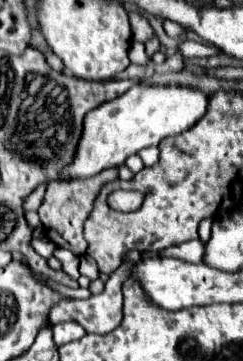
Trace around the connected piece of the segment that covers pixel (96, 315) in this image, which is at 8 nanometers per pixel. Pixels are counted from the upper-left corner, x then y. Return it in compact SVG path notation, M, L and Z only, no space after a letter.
M124 262L106 282L106 288L98 296L88 300L60 300L50 308L50 324L58 322L78 322L86 332L108 334L122 322L122 282L132 264Z

